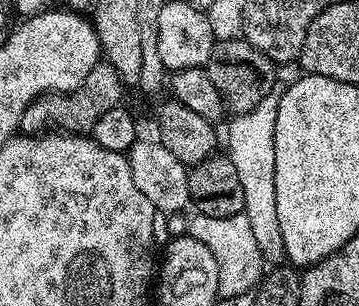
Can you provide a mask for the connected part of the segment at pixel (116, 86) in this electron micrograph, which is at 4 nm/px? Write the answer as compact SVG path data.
M101 62L86 74L86 78L73 92L50 92L46 96L40 96L22 114L22 122L19 131L26 136L43 134L49 130L63 130L77 134L91 133L94 122L106 114L106 110L117 107L121 103L120 95L126 91L126 85L120 79L118 70L107 62Z

